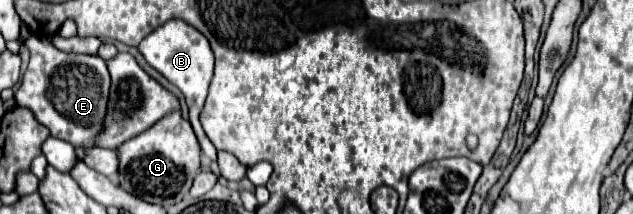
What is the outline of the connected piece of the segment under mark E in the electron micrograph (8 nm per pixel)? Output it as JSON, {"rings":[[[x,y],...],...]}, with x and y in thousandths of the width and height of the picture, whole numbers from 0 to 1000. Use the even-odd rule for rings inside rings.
{"rings":[[[47,168],[38,187],[47,234],[47,290],[25,421],[25,486],[54,523],[85,645],[104,654],[123,692],[148,692],[152,645],[164,607],[164,551],[174,449],[174,346],[158,262],[107,252],[82,215],[76,178]]]}

